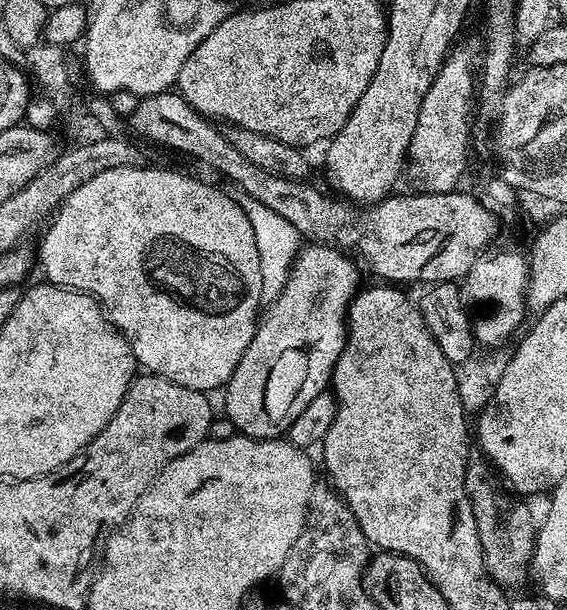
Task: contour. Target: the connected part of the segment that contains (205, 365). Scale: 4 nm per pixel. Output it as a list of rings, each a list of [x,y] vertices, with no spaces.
[[[144,165],[110,168],[110,172],[98,172],[98,176],[83,182],[69,198],[64,199],[54,217],[47,223],[48,231],[40,242],[40,250],[38,246],[38,266],[39,269],[40,266],[44,269],[44,274],[48,277],[45,279],[51,285],[79,290],[80,293],[95,298],[108,321],[128,341],[132,355],[147,373],[156,374],[174,384],[182,384],[191,390],[219,391],[227,386],[234,368],[238,368],[242,352],[250,348],[250,340],[256,331],[258,311],[262,306],[262,272],[258,268],[258,244],[254,244],[254,231],[250,228],[250,220],[246,220],[246,212],[242,212],[240,202],[223,194],[218,187],[211,186],[200,178],[191,178],[188,174],[178,174],[174,170],[155,170],[152,166]]]

